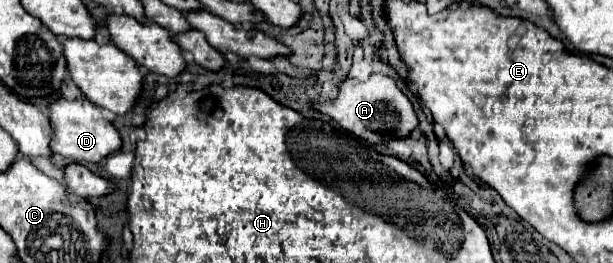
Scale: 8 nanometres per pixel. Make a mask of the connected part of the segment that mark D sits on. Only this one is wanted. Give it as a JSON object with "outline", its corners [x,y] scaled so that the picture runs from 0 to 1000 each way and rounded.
{"outline":[[[95,365],[78,403],[78,449],[85,479],[85,586],[117,601],[121,616],[163,616],[166,601],[186,586],[199,555],[192,494],[173,441],[166,441],[160,411],[153,411],[153,395],[144,373],[131,365],[114,388]]]}

